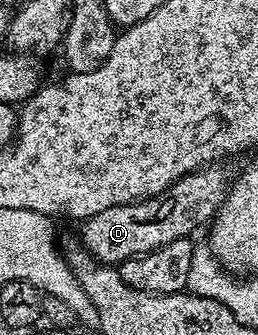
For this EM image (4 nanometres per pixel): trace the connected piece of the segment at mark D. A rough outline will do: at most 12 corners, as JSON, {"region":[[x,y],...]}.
{"region":[[225,164],[84,219],[80,241],[120,264],[212,223]]}

